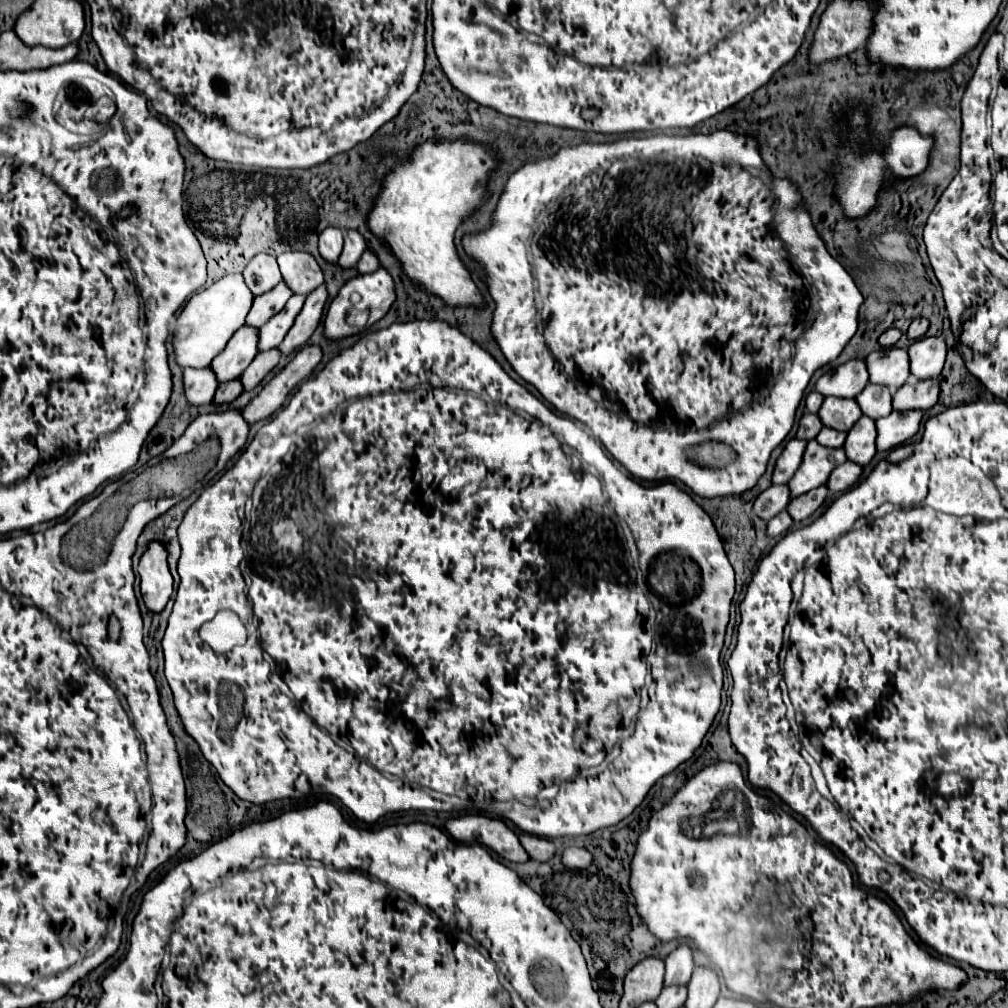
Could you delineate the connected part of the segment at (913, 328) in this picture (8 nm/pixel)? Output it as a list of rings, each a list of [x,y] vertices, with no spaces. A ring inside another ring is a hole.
[[[919,317],[919,319],[915,319],[915,321],[909,325],[909,329],[907,329],[907,337],[915,341],[915,339],[919,339],[919,337],[925,335],[927,327],[929,327],[929,321],[923,319],[923,317]]]

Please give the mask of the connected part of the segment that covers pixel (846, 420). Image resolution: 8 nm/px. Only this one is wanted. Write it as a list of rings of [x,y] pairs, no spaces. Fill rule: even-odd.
[[[827,397],[817,415],[825,427],[835,431],[849,431],[863,413],[855,405],[855,399]]]

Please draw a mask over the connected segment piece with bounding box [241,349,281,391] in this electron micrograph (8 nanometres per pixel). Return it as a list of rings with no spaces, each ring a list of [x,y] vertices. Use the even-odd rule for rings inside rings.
[[[273,349],[273,351],[267,351],[267,353],[259,353],[251,365],[245,369],[243,377],[241,377],[241,385],[243,385],[243,391],[251,391],[255,389],[281,361],[281,353],[279,349]]]

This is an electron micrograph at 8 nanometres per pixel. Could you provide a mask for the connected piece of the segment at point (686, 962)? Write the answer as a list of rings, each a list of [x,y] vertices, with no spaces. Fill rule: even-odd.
[[[685,945],[677,947],[677,951],[669,953],[665,959],[665,979],[663,987],[669,985],[687,985],[693,973],[693,951]]]

